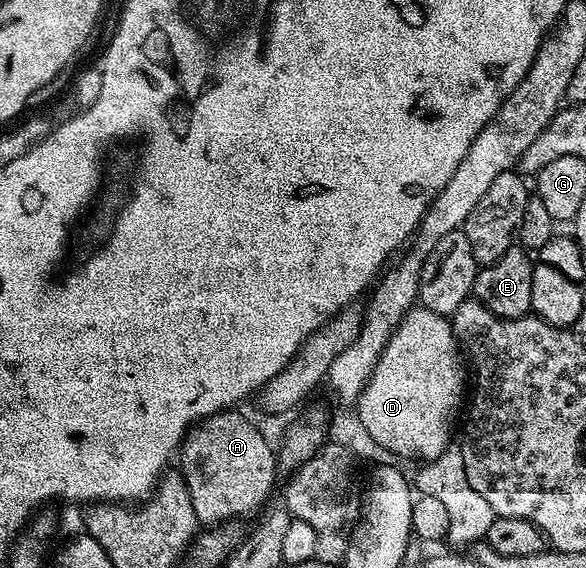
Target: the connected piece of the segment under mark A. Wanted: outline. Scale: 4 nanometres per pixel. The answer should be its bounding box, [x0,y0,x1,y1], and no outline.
[178,410,277,528]

